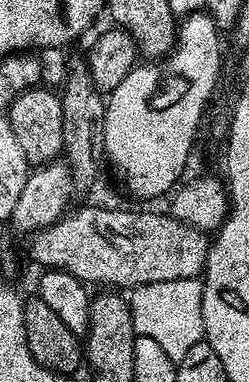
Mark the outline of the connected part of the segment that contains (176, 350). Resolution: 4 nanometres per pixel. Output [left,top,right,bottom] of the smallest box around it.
[129,279,204,361]

